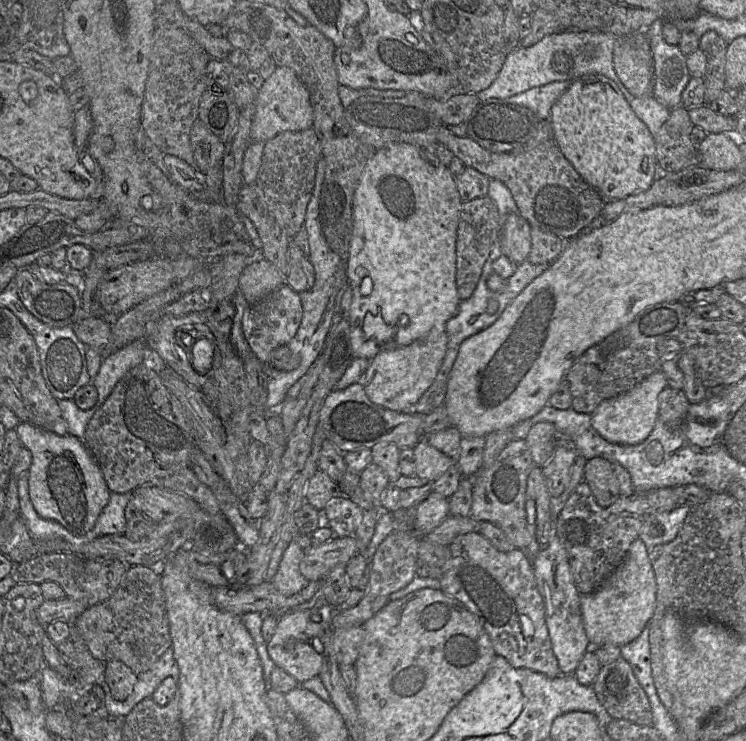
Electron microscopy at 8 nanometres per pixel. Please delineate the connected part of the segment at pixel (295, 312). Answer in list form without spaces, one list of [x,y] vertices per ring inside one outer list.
[[[285,284],[245,310],[242,331],[253,354],[262,363],[270,365],[271,353],[280,346],[287,346],[295,337],[302,317],[303,306],[299,293]]]

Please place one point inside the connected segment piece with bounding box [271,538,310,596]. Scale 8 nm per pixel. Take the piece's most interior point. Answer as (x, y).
(288, 580)

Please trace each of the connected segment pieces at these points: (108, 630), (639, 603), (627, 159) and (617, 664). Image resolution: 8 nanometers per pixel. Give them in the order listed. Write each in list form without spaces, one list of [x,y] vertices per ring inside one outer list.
[[[131,566],[114,594],[103,603],[90,606],[74,625],[96,659],[122,661],[136,675],[148,671],[172,644],[159,569]]]
[[[641,538],[634,540],[621,564],[593,592],[580,595],[585,631],[592,647],[623,646],[644,630],[656,608],[657,585],[649,551]]]
[[[589,74],[572,81],[553,104],[549,120],[553,127],[554,141],[561,153],[605,201],[621,200],[644,192],[660,175],[656,160],[655,137],[636,116],[618,84],[606,76]]]
[[[623,657],[601,667],[593,689],[598,701],[613,719],[639,725],[653,724],[649,698]]]

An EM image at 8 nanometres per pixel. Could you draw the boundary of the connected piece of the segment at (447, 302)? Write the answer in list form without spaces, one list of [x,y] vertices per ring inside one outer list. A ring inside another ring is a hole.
[[[393,143],[377,149],[365,166],[353,196],[353,233],[350,241],[349,256],[345,262],[349,286],[352,289],[352,303],[348,322],[350,324],[350,344],[353,358],[371,361],[381,351],[407,346],[425,337],[434,327],[445,326],[446,322],[457,312],[461,299],[458,296],[455,281],[456,239],[460,207],[463,201],[458,192],[455,178],[448,167],[441,163],[431,148],[421,148],[408,143]],[[378,313],[387,325],[392,326],[390,340],[378,342],[375,339],[366,337],[365,332],[362,330],[363,320],[367,317],[367,314],[376,316]],[[402,314],[409,317],[409,323],[406,326],[399,326],[398,324],[399,317]]]

